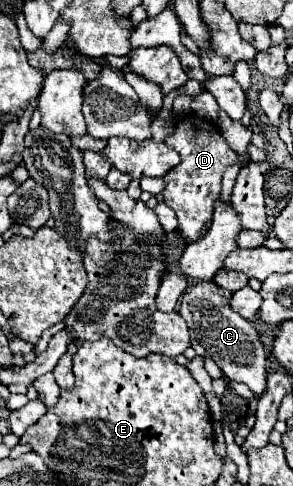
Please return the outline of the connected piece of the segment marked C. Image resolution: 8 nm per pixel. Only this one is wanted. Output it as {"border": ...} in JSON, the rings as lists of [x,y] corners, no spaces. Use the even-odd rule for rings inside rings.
{"border":[[[213,281],[197,283],[181,297],[179,313],[189,325],[191,345],[197,355],[211,357],[231,381],[245,383],[255,395],[261,395],[265,391],[267,373],[263,343],[259,341],[259,333],[255,331],[255,327],[229,307],[229,299],[231,293],[227,295],[227,291]]]}

